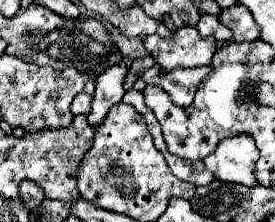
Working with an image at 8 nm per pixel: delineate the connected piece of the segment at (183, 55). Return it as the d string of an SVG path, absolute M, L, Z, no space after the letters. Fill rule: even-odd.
M163 17L163 23L173 33L169 39L143 37L145 49L159 61L163 71L211 65L211 57L217 51L213 37L201 37L195 27L177 29L169 17Z

